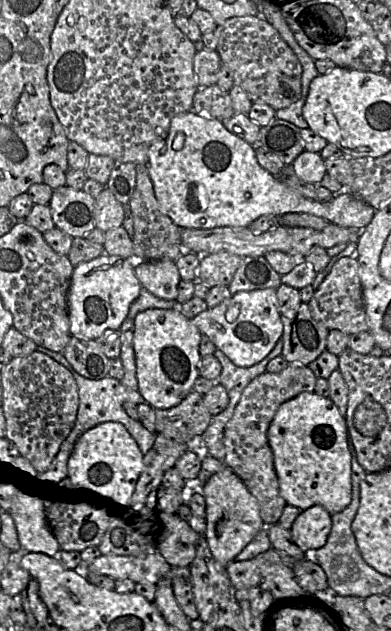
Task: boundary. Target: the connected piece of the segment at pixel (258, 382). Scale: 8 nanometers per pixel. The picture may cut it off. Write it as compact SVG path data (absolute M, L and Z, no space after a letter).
M289 363L285 369L278 373L266 371L260 374L245 387L232 417L224 428L224 464L243 481L250 493L256 498L265 527L278 524L284 507L286 506L286 501L280 494L280 485L274 467L274 457L268 443L268 429L277 410L283 403L301 393L315 392L316 379L317 377L308 366L299 363Z

